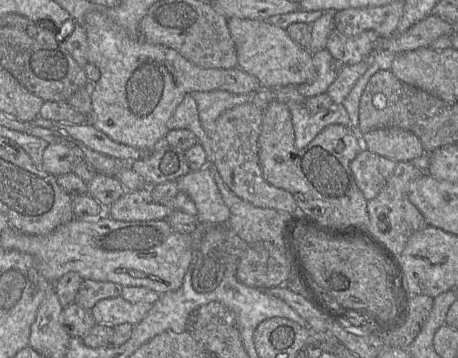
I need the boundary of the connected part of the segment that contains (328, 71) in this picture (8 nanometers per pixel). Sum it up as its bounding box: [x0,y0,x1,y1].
[297,50,344,98]

